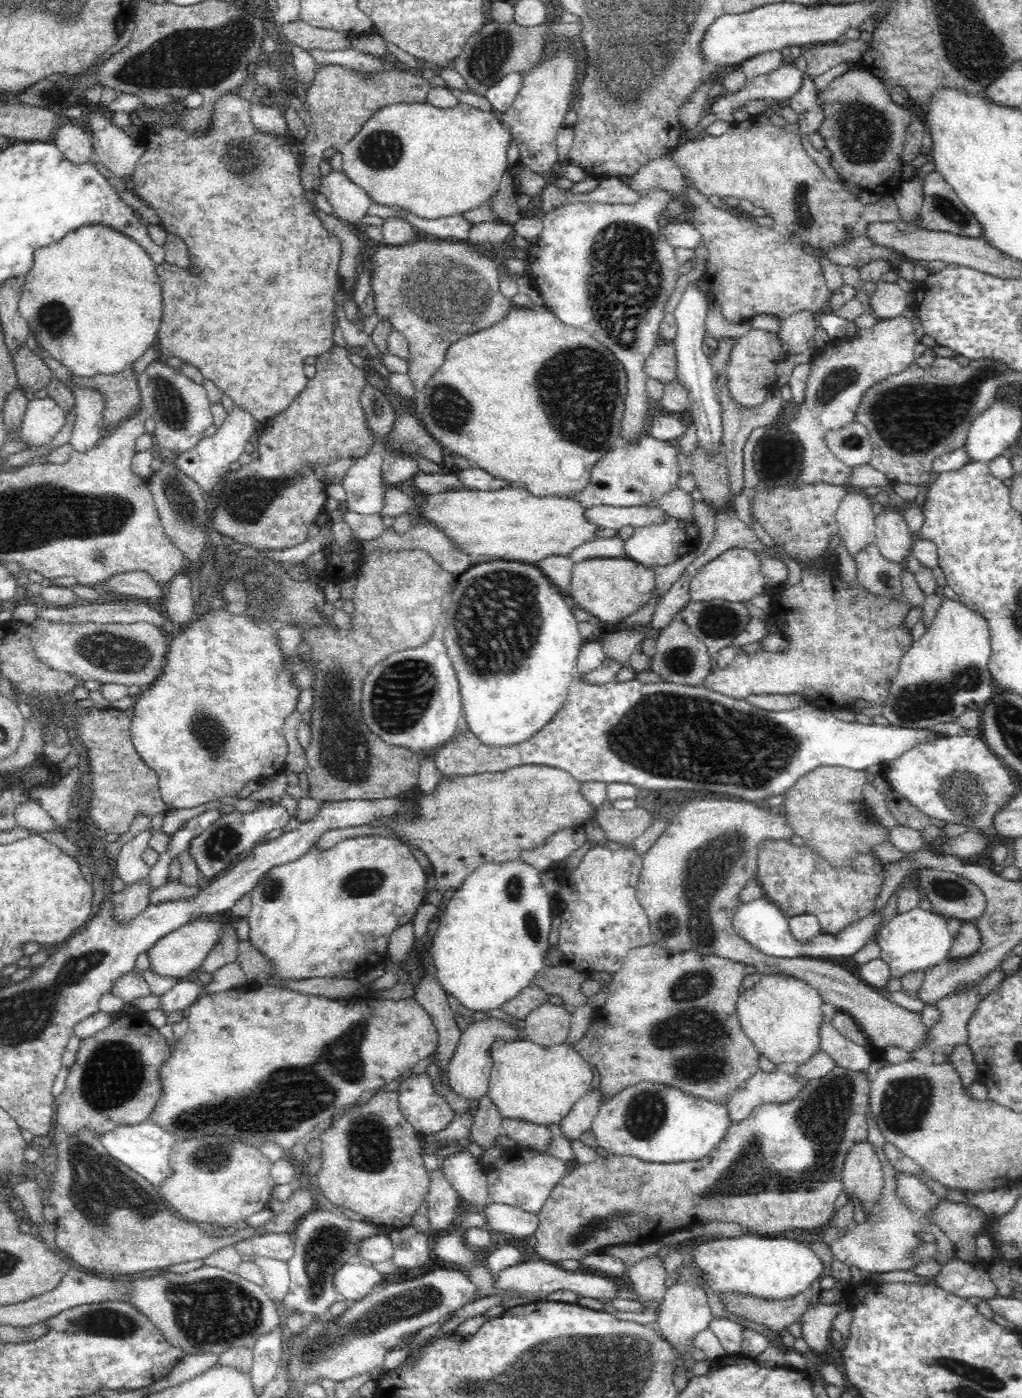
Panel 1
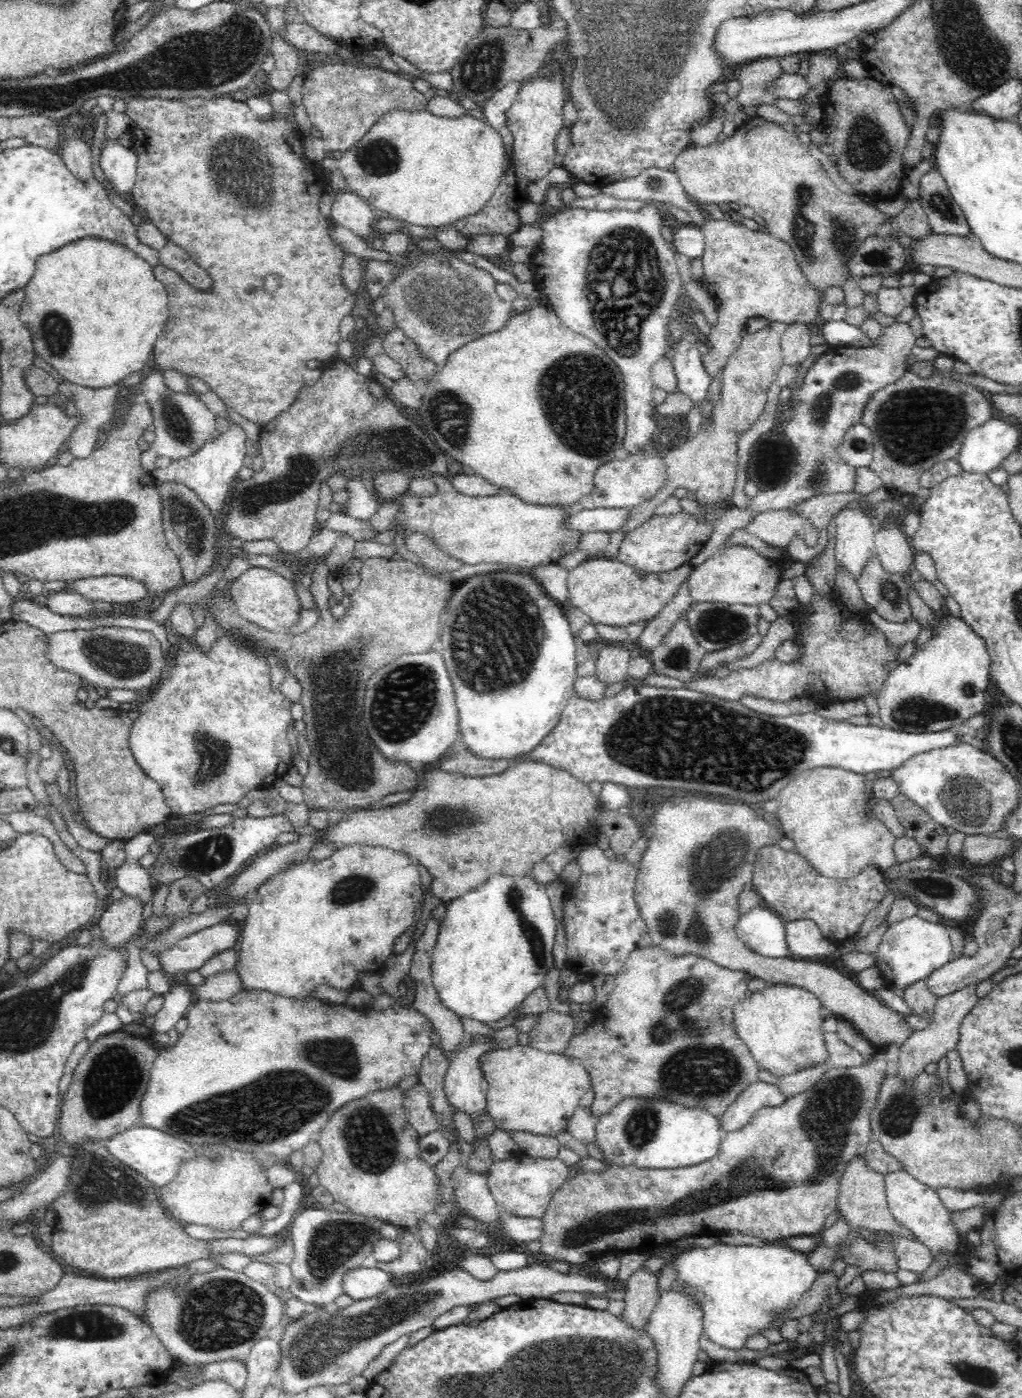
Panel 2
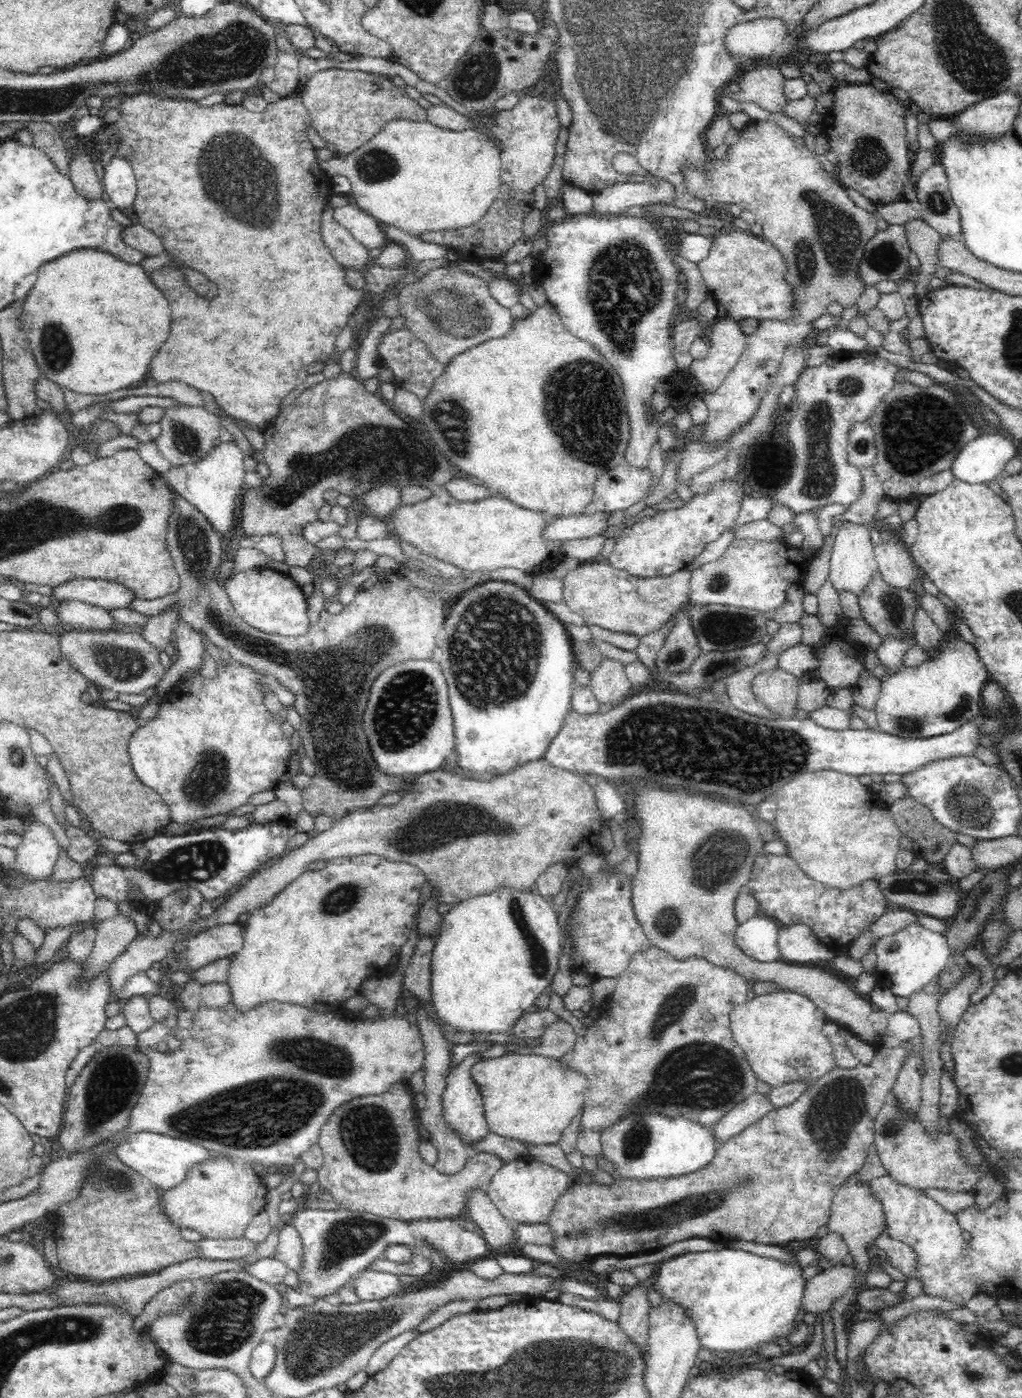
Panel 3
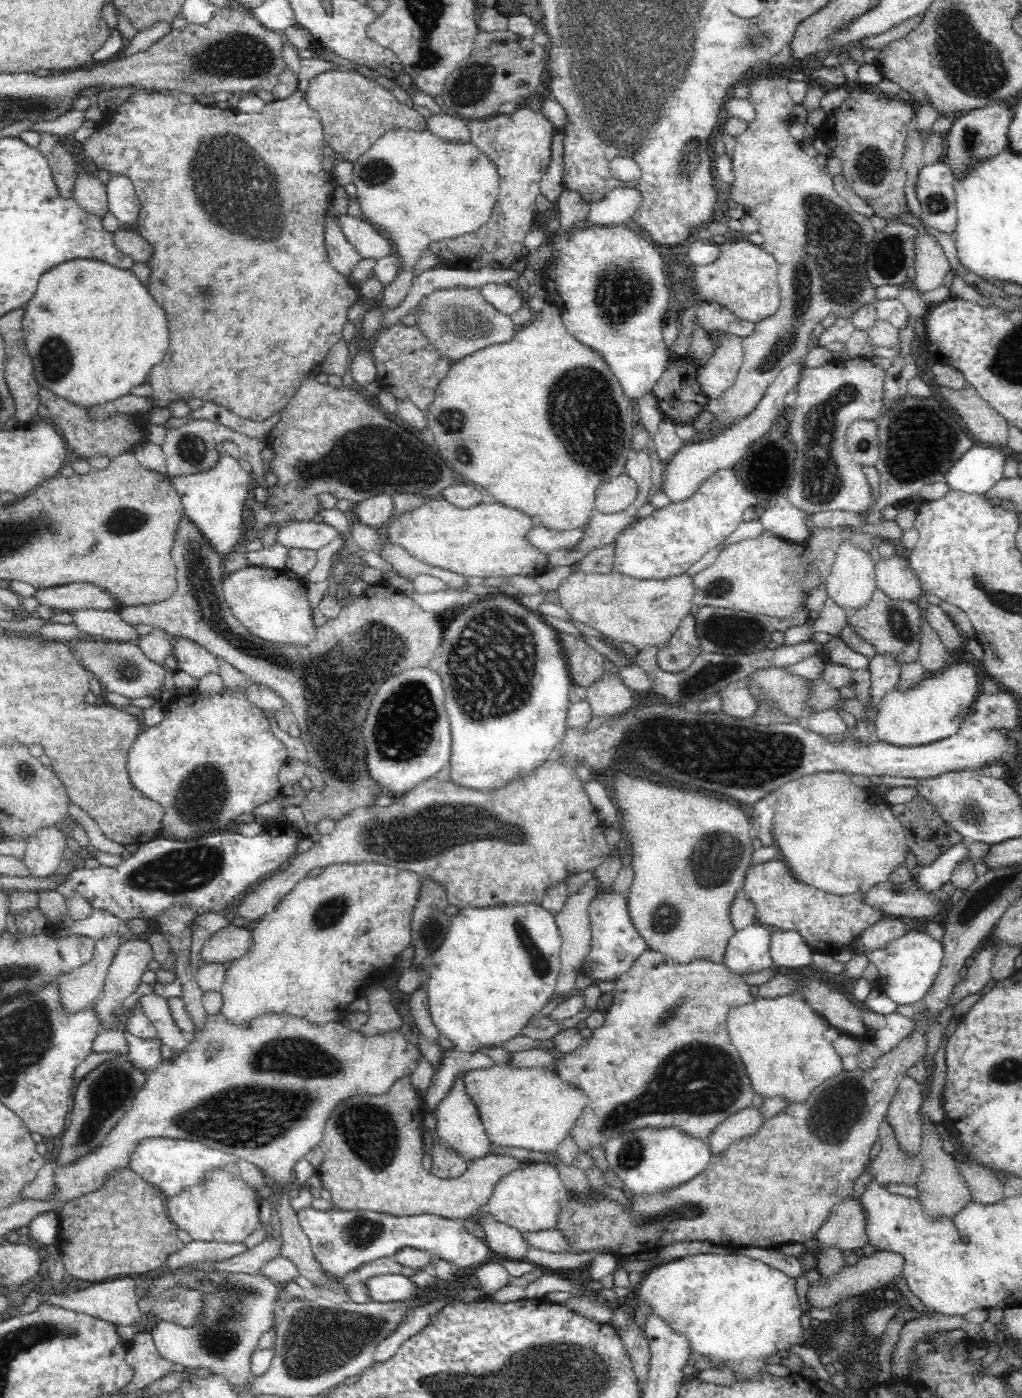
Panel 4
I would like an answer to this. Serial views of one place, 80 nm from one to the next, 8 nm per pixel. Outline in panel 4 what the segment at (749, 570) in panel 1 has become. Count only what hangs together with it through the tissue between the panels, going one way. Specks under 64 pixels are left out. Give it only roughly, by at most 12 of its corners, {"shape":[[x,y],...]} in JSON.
{"shape":[[817,529],[767,530],[693,576],[692,604],[775,619],[826,585],[836,548],[878,536]]}

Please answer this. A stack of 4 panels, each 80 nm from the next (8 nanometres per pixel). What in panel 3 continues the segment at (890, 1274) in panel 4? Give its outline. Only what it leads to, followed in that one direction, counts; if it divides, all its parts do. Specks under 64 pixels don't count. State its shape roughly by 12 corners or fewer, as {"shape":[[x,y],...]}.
{"shape":[[832,1266],[806,1284],[799,1310],[823,1313],[852,1284],[854,1268]]}

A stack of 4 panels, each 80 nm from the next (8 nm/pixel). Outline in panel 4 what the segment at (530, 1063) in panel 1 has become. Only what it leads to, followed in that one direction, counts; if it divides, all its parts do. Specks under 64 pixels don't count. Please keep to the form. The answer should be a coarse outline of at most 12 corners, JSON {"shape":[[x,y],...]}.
{"shape":[[470,1070],[490,1143],[554,1152],[586,1091],[557,1070]]}

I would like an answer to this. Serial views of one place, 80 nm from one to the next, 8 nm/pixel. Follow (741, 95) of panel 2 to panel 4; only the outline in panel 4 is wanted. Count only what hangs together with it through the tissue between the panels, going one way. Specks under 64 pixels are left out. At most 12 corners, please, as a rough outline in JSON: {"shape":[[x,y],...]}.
{"shape":[[782,76],[743,85],[729,203],[782,302],[743,337],[713,433],[746,418],[827,315],[875,298],[876,227],[789,134]]}

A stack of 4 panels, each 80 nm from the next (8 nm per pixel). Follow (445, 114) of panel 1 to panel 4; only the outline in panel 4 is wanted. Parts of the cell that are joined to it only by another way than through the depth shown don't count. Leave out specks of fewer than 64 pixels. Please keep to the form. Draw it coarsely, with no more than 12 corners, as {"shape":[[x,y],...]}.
{"shape":[[389,128],[337,175],[400,255],[474,232],[500,192],[472,139]]}

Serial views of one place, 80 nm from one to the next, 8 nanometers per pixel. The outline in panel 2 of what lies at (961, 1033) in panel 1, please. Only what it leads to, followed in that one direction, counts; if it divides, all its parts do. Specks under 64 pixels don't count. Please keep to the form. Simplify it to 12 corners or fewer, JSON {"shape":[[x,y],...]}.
{"shape":[[976,985],[937,998],[934,1018],[900,1047],[898,1074],[918,1076],[960,1044]]}

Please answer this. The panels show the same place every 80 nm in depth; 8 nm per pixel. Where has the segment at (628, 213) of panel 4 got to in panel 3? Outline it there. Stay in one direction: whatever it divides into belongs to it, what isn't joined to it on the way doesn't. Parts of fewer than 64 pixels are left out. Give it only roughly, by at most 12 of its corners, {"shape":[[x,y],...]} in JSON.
{"shape":[[645,172],[593,195],[594,212],[624,214],[678,198],[668,178]]}

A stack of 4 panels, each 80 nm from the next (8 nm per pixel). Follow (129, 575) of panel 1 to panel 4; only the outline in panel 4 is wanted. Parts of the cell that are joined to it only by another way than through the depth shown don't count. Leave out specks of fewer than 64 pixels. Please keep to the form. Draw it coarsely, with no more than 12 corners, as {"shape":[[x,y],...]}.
{"shape":[[88,582],[38,589],[38,603],[66,612],[118,613],[118,597]]}

